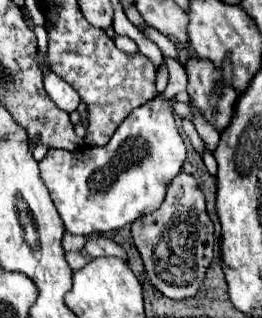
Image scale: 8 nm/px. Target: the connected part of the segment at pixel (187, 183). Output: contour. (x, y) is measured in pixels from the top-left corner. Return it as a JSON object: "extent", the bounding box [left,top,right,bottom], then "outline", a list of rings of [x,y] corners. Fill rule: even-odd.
{"extent":[131,172,215,300],"outline":[[[181,172],[167,186],[165,200],[155,210],[155,216],[151,214],[135,220],[135,224],[131,224],[131,234],[143,258],[145,272],[151,284],[163,296],[171,300],[185,300],[193,298],[199,292],[205,280],[205,272],[213,260],[215,234],[213,234],[213,222],[205,212],[205,196],[191,174]]]}

